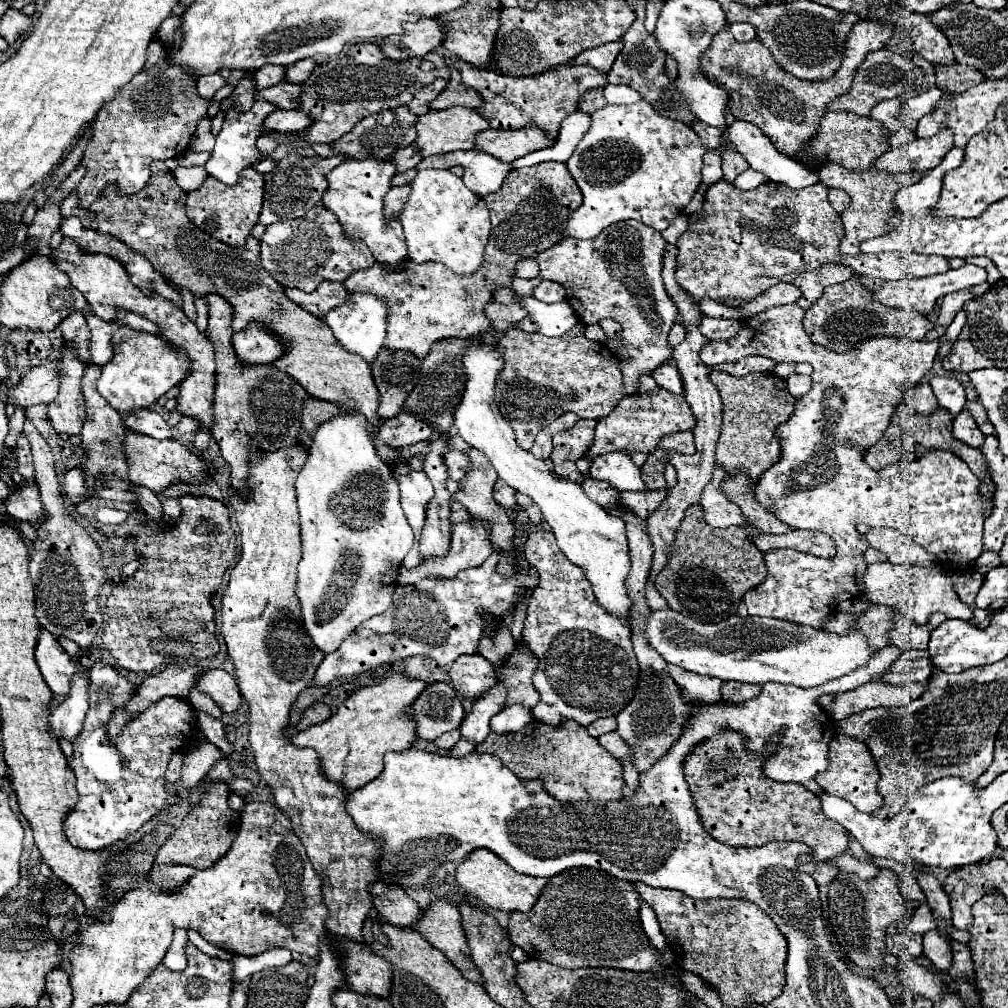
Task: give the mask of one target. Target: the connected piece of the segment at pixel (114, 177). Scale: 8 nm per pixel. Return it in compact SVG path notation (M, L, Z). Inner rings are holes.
M154 37L148 47L144 69L124 85L124 91L120 91L112 103L100 109L100 115L96 115L92 123L94 133L82 157L86 175L74 189L82 207L90 207L110 183L124 195L140 191L148 183L152 161L180 157L188 149L196 125L206 115L210 101L198 95L194 75L184 75L180 67L168 67L164 59L168 59L168 49Z

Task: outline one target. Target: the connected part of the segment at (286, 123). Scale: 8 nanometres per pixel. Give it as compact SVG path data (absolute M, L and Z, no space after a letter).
M276 109L272 115L268 115L264 127L272 129L272 131L280 131L280 133L296 133L296 131L304 131L308 125L312 123L310 115L304 113L302 109L294 109L294 111L284 111L284 109Z

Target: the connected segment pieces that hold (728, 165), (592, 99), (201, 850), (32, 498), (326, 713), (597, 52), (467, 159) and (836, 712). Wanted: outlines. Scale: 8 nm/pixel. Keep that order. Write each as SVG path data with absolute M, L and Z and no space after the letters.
M724 147L724 155L722 155L722 171L724 171L724 179L726 181L734 181L742 171L748 169L748 161L742 159L742 155L732 149L732 147Z
M596 87L592 91L586 91L582 97L580 97L580 103L578 103L578 109L592 115L594 111L606 107L608 101L604 99L604 89L602 87Z
M214 783L208 787L200 803L192 809L190 815L184 817L182 825L166 839L166 843L160 847L156 855L156 865L190 865L194 869L208 869L214 861L220 861L228 849L232 847L232 841L236 839L240 831L240 815L228 807L228 785L226 783Z
M36 483L20 485L10 497L10 503L6 503L6 513L22 523L42 523L44 505Z
M316 701L314 705L310 705L306 711L304 711L304 715L302 715L302 719L300 719L300 723L298 723L298 729L302 731L302 729L308 729L310 725L316 725L316 723L320 723L320 721L326 721L328 717L330 717L330 707L328 705L324 705L322 701Z
M620 41L606 43L606 45L600 45L600 47L582 51L580 55L576 55L576 59L572 59L566 65L590 65L590 67L596 67L598 71L606 71L608 73L612 69L612 63L614 63L616 55L620 53L620 49L622 49Z
M470 149L425 157L417 165L417 170L450 169L454 166L464 167L462 179L466 187L480 197L498 191L504 181L504 175L508 175L508 171L512 169L512 165L500 163L496 161L496 157L484 151Z
M872 681L848 693L836 695L836 699L830 705L830 713L834 715L834 719L844 719L864 709L902 707L918 699L926 689L928 689L928 681L920 685L904 685L904 687L888 687L888 683Z

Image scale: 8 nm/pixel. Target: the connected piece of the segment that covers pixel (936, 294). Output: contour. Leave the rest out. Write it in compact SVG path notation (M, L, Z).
M962 265L960 269L948 269L946 273L942 275L930 275L930 277L920 277L920 279L900 279L900 281L884 281L880 287L872 289L872 295L876 301L880 301L882 305L888 305L888 307L898 307L898 309L904 309L904 311L918 311L922 315L928 315L936 309L936 303L940 297L952 293L952 291L960 291L960 289L966 289L966 287L972 287L974 295L976 297L982 297L982 293L988 291L988 283L984 283L988 277L986 269L984 267L978 267L978 265Z

